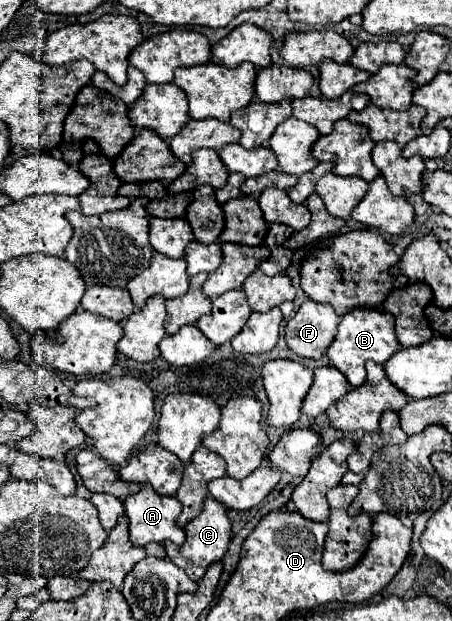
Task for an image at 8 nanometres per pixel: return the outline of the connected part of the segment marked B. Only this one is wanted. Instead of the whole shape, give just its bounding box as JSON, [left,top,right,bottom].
[327,309,401,387]

